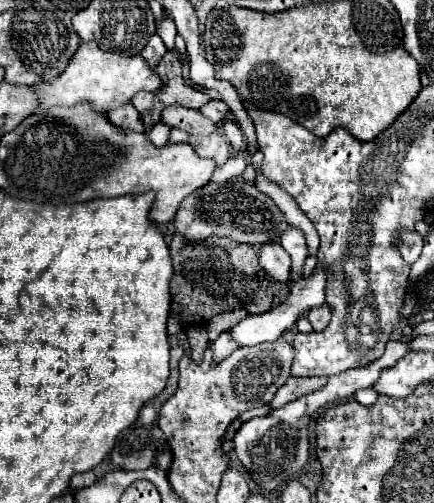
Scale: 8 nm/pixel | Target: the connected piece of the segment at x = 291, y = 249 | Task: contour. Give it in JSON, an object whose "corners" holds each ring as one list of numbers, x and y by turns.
{"corners":[[288,226,286,234,282,234,280,244,284,246,284,250,292,258,292,278,290,278,290,282,302,280,302,266,304,266,304,260,308,258,306,244,304,244,304,234,298,228]]}

